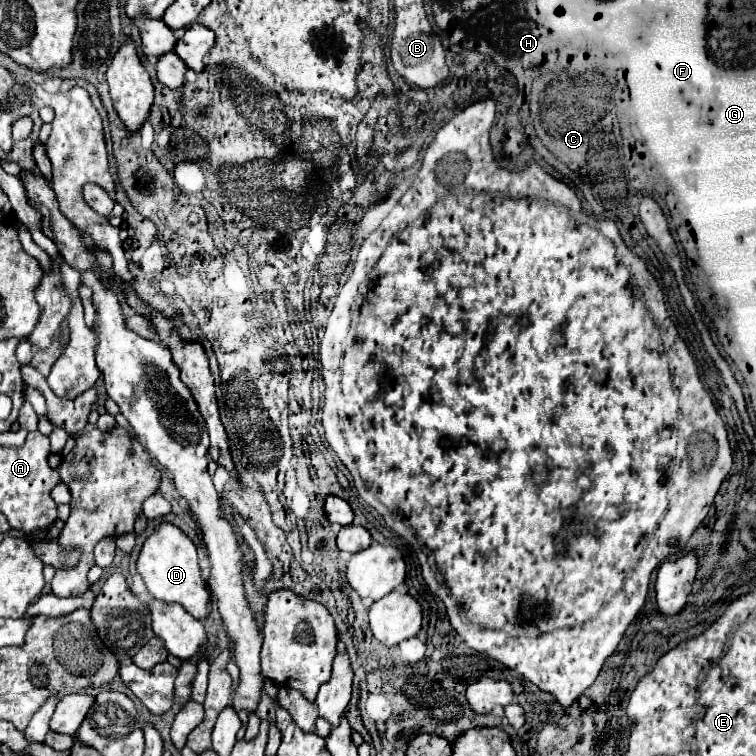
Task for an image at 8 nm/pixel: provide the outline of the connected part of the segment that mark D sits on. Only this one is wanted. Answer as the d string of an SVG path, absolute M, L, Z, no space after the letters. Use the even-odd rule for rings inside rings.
M164 522L142 546L138 556L138 572L146 582L148 592L162 602L182 604L194 618L202 620L210 616L210 590L198 568L198 554L194 542L174 524Z

